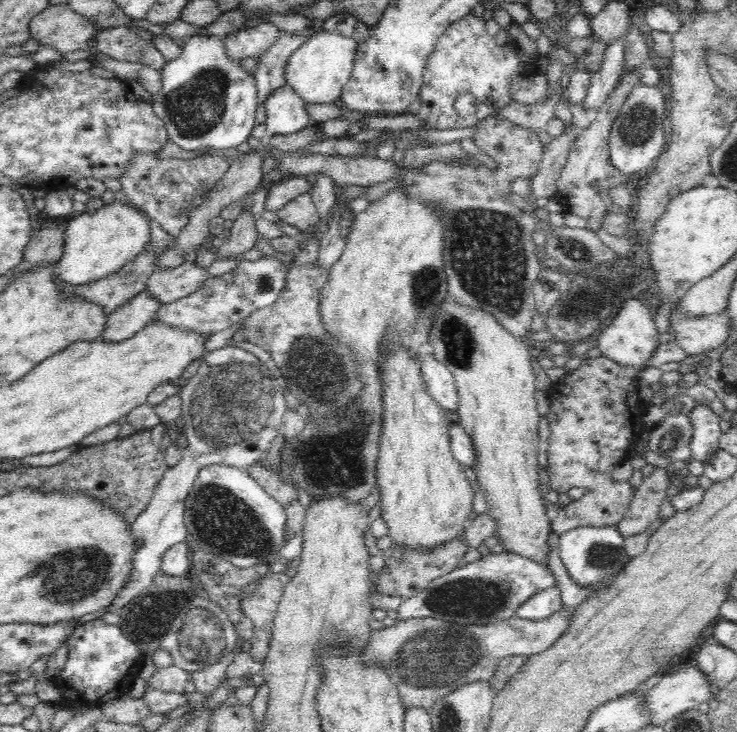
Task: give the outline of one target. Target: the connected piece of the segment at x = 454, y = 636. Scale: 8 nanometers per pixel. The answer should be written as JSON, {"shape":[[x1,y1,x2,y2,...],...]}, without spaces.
{"shape":[[562,606,554,614,542,620,526,620,516,616,495,622,494,624,451,624,437,618,413,618,398,621,395,625,372,630,365,651,361,654,362,660,370,666,372,660,378,661,386,674,394,681,404,706,408,708,425,708,430,711,434,702,448,696,450,692,462,688,464,684,478,680,490,681,502,658,516,654,527,657,550,648,570,626,574,609]]}

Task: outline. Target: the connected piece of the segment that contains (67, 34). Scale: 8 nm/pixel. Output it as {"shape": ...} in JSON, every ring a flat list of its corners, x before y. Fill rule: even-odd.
{"shape":[[67,4,50,6,29,25,31,38,59,53,88,51,88,42,97,35,94,24,72,11]]}

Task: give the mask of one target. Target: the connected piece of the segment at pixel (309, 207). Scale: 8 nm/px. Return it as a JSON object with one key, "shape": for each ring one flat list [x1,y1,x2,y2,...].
{"shape":[[308,193,298,195,277,211,278,218,286,224,301,230,301,233,311,230,320,222,320,213]]}

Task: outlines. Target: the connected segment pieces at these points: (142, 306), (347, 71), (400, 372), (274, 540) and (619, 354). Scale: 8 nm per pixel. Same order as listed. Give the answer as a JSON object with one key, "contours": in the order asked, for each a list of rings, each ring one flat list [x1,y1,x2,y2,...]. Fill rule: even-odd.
{"contours":[[[147,290,140,292,108,316,100,339,104,342,122,342,132,338,146,328,160,305]],[[327,31,314,34,286,62,285,84,291,86,306,103,333,103,350,78,357,50,358,43,352,37]],[[392,346,392,354,388,356,388,360,382,360,382,405,384,405,384,416,382,416,382,434,380,434,379,457,377,461,378,473,378,490,380,491,380,504,382,522,388,527,388,536,393,540,393,545,401,546,401,548,409,548,410,550,432,550,438,548,442,544,450,543,457,537,465,533,465,528,469,521,473,518,474,490,464,474,461,463,456,460,452,451,450,442,449,426,454,424,450,417,449,411,444,410,435,400,427,393,425,382,421,379,419,360,417,355,412,356,409,350,404,346]],[[212,464,200,470,194,486,188,492,184,512,184,521,190,542,198,548,212,552,216,558,231,562,236,567,266,567,270,558,274,558,286,544,286,511,274,498,270,497,257,484,245,469,222,464]],[[639,298,628,299,617,313,611,324,601,333,595,335,598,348,602,355,611,358,620,366,642,368,652,358,656,348,662,342,659,340,660,331,655,325,655,315]]]}

